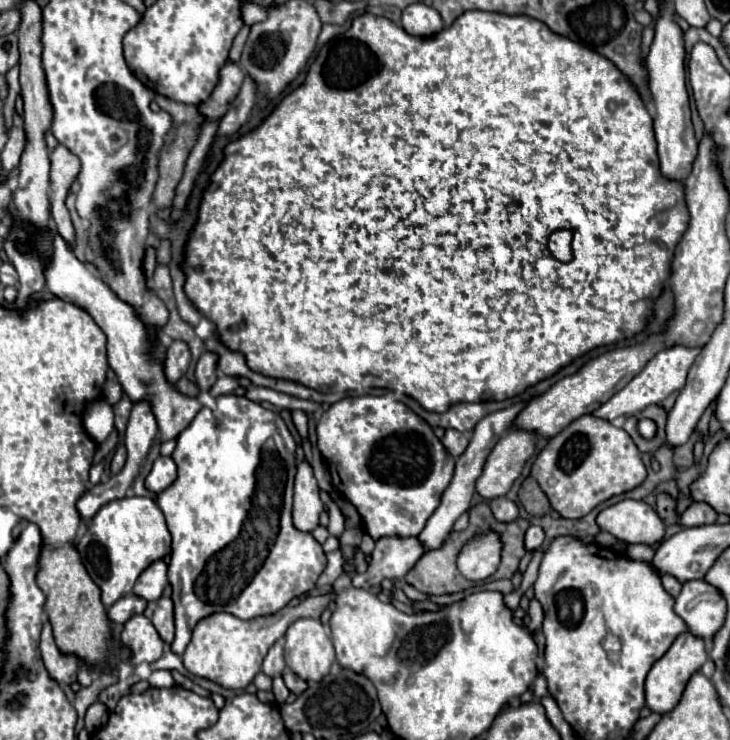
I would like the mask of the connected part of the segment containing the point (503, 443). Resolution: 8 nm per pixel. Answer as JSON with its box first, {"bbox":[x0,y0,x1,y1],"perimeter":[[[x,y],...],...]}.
{"bbox":[475,430,535,500],"perimeter":[[[507,430],[489,452],[483,472],[477,478],[475,490],[485,498],[493,500],[505,496],[513,482],[519,478],[523,464],[535,450],[535,436],[523,430]]]}

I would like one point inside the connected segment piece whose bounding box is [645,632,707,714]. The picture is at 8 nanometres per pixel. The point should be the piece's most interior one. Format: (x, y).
(666, 680)

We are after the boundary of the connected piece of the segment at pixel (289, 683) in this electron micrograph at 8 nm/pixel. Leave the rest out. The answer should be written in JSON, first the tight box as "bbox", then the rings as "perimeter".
{"bbox":[283,672,307,694],"perimeter":[[[285,672],[283,674],[283,680],[285,680],[285,686],[293,692],[293,694],[301,694],[305,688],[307,688],[307,682],[301,680],[297,674],[293,672]]]}

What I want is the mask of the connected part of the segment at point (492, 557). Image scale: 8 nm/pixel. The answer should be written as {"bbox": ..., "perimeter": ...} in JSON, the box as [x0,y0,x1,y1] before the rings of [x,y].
{"bbox":[457,532,501,580],"perimeter":[[[489,532],[481,534],[467,542],[467,546],[457,558],[457,566],[461,574],[465,574],[465,578],[485,580],[499,566],[499,558],[501,558],[499,550],[501,550],[501,540],[497,538],[497,534],[489,534]]]}

